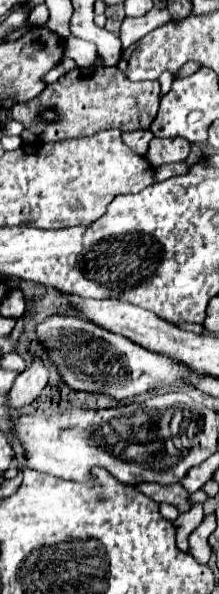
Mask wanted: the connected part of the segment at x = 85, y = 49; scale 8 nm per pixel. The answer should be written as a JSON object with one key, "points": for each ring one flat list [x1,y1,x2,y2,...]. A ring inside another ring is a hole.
{"points":[[71,36,71,38,67,38,65,54,67,54,69,58,73,58,79,68,89,68,89,66,93,66,93,62,95,62,97,48,95,48,95,44,91,44,91,42,87,42,87,40,79,40,79,38]]}

